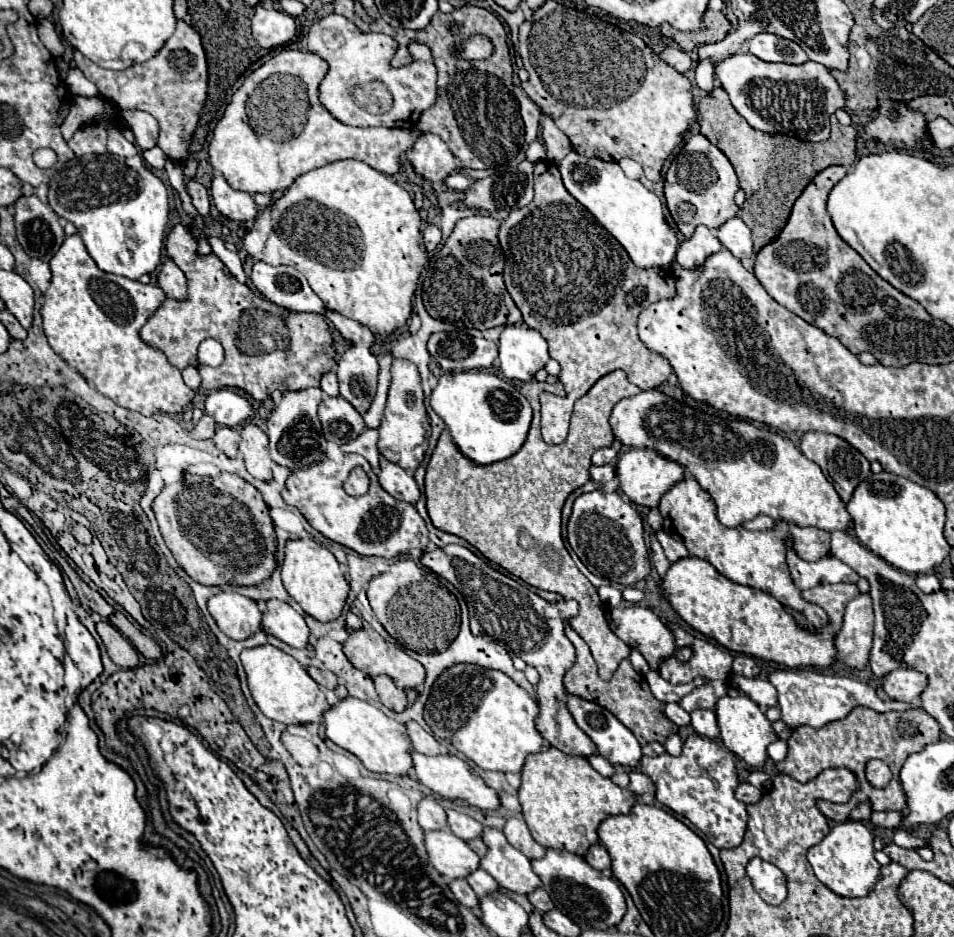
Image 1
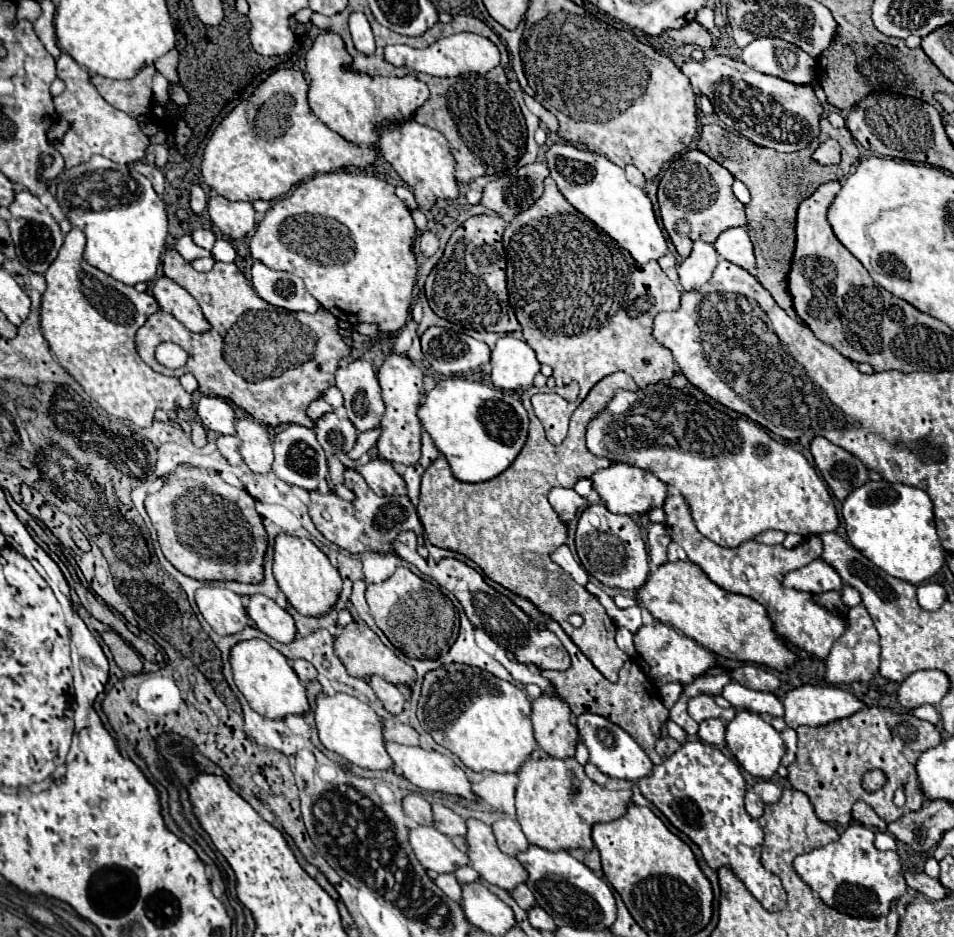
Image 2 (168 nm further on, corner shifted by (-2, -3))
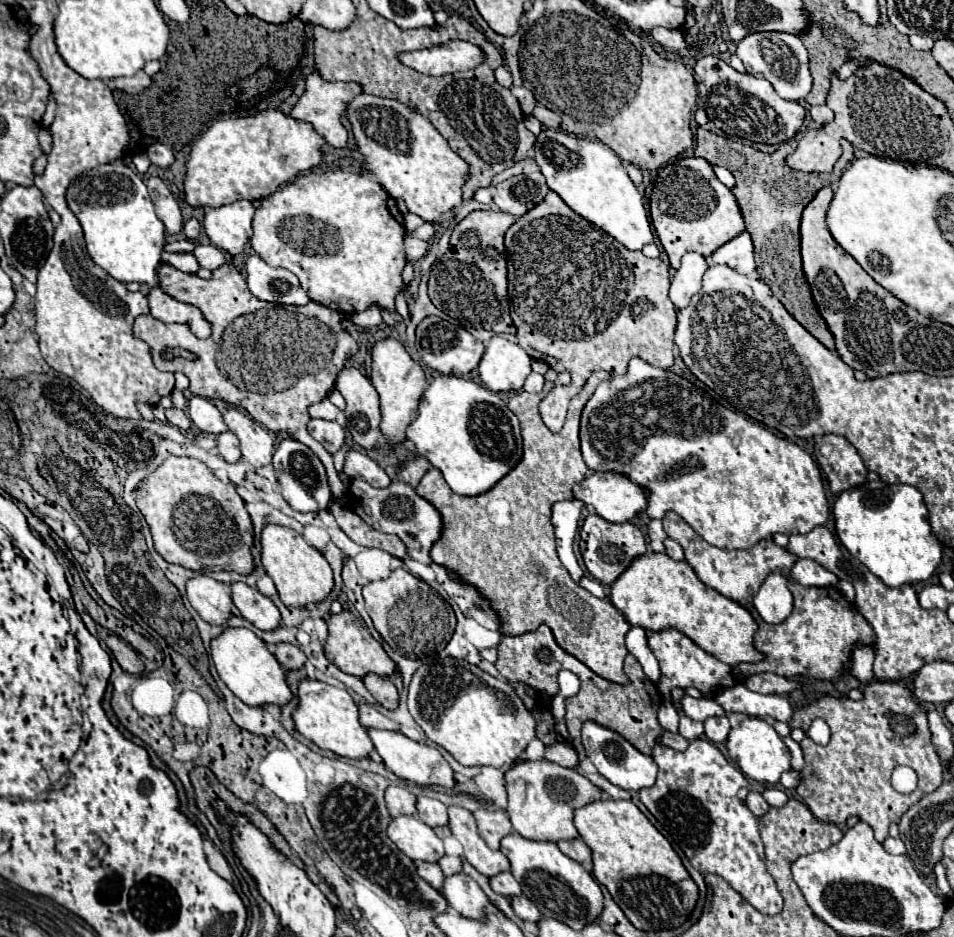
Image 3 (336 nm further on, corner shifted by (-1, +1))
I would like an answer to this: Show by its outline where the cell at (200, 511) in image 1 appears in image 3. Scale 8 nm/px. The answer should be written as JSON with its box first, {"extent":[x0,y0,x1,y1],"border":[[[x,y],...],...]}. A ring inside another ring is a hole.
{"extent":[137,457,255,575],"border":[[[169,457],[169,459],[165,459],[165,463],[161,467],[157,467],[149,477],[145,477],[139,483],[139,487],[137,487],[137,507],[143,513],[145,521],[149,523],[149,529],[151,529],[151,535],[153,535],[153,543],[155,543],[157,553],[167,563],[175,563],[175,565],[181,565],[181,567],[191,569],[191,571],[233,571],[233,573],[241,573],[241,575],[253,573],[253,569],[255,569],[253,555],[251,555],[251,547],[253,547],[253,523],[251,523],[251,517],[249,517],[249,513],[245,509],[245,501],[241,499],[241,495],[237,493],[237,489],[235,489],[233,483],[223,483],[221,479],[217,479],[205,467],[205,463],[201,463],[197,459],[191,459],[191,457]]]}

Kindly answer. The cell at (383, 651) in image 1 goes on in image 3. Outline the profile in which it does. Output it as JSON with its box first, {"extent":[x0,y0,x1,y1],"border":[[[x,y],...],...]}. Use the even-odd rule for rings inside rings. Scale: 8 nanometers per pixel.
{"extent":[325,611,397,677],"border":[[[341,611],[339,615],[331,615],[327,625],[329,625],[329,637],[325,643],[325,655],[343,673],[349,673],[355,677],[365,677],[369,673],[389,677],[397,671],[397,663],[385,653],[383,645],[377,639],[373,639],[373,635],[365,627],[365,623],[351,611]]]}

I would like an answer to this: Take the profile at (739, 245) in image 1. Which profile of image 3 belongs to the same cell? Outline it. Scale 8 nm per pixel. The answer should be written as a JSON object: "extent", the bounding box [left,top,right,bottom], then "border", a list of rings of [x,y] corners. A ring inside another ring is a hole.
{"extent":[711,231,755,275],"border":[[[747,231],[739,233],[735,239],[727,241],[723,247],[719,247],[711,257],[711,263],[723,263],[735,269],[737,273],[749,275],[755,271],[755,259],[753,259],[753,243]]]}

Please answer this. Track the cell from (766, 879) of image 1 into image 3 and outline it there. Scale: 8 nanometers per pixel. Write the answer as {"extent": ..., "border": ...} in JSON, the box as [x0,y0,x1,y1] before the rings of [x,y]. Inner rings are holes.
{"extent":[639,739,783,915],"border":[[[693,739],[681,753],[657,745],[653,759],[659,765],[659,775],[653,787],[639,791],[643,805],[683,849],[695,869],[721,875],[757,911],[777,915],[783,909],[783,897],[765,869],[757,817],[745,805],[749,793],[745,775],[707,739]]]}

